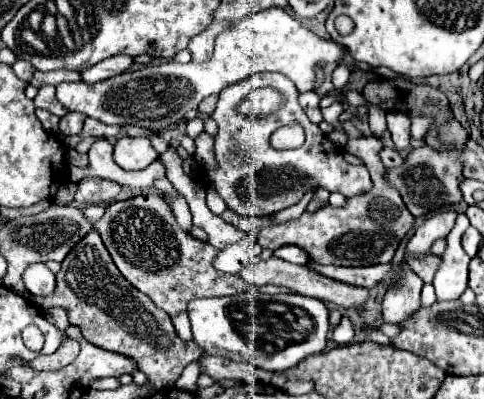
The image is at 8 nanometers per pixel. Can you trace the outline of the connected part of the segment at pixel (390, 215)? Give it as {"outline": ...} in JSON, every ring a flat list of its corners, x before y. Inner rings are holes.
{"outline":[[373,136,351,138,345,144,345,150,349,154,359,156,371,172,373,190,369,194,363,194,361,198,349,198,347,206,343,206,343,208,325,206,325,208,321,208,313,214,303,212,301,218,279,224,279,226,271,226,269,218,245,218,245,216,241,216,239,228,243,232,251,232,253,228,261,228,261,234,259,234,259,246,261,248,277,250,285,244,301,246,309,252,309,258,315,260,317,264,335,264,335,266,387,264,393,258,401,238,413,226,415,218,403,206,403,200,393,190,393,186,389,186,383,178,385,166,379,160,379,150,381,148,383,148,381,140,373,138]]}

